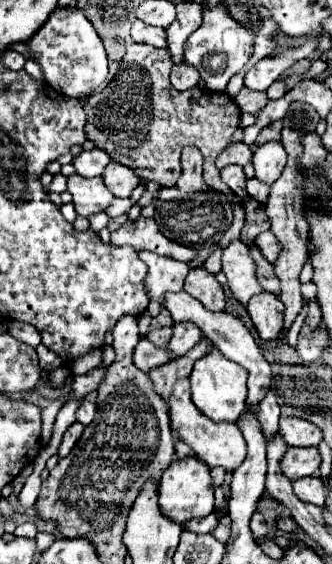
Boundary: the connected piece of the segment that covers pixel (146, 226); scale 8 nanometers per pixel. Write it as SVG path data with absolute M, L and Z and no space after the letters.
M138 217L136 221L126 221L120 225L118 231L112 233L112 245L132 245L134 249L142 251L154 251L158 255L168 255L178 261L190 261L196 257L196 249L178 245L170 239L166 239L160 231L154 219Z

